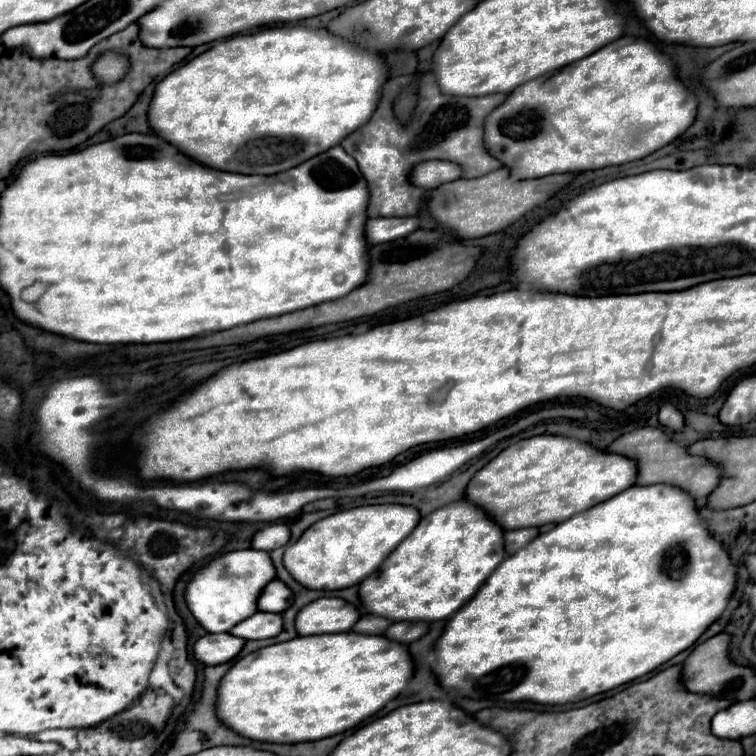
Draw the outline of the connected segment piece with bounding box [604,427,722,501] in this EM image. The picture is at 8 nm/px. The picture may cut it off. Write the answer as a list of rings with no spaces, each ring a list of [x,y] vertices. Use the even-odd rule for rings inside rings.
[[[642,427],[642,429],[630,431],[630,433],[618,437],[616,441],[612,441],[604,451],[620,453],[636,463],[638,475],[636,475],[634,485],[654,485],[654,483],[672,485],[672,487],[686,491],[696,501],[702,501],[722,479],[718,465],[714,465],[712,461],[708,461],[704,457],[688,455],[686,447],[672,443],[664,435],[662,429],[654,429],[654,427]]]

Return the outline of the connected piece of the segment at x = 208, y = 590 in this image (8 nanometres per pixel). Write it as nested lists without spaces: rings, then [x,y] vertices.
[[[242,549],[242,551],[228,551],[214,557],[208,565],[200,567],[190,583],[186,585],[186,605],[194,619],[208,631],[208,633],[224,633],[230,631],[236,623],[244,621],[248,615],[254,615],[256,599],[260,591],[276,577],[272,567],[270,555],[266,551],[256,549]]]

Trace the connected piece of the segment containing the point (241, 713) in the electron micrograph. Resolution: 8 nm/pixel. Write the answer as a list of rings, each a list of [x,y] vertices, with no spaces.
[[[330,633],[296,637],[284,643],[262,647],[238,659],[224,679],[220,679],[220,695],[216,697],[216,715],[224,719],[240,737],[268,743],[302,743],[332,737],[356,727],[366,717],[380,711],[392,701],[412,679],[414,663],[406,649],[382,635],[358,633]]]

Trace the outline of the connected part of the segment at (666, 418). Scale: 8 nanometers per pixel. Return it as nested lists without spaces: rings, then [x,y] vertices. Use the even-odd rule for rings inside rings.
[[[662,405],[660,413],[658,413],[658,419],[670,431],[682,431],[682,427],[684,427],[682,413],[678,409],[674,409],[672,405]]]

